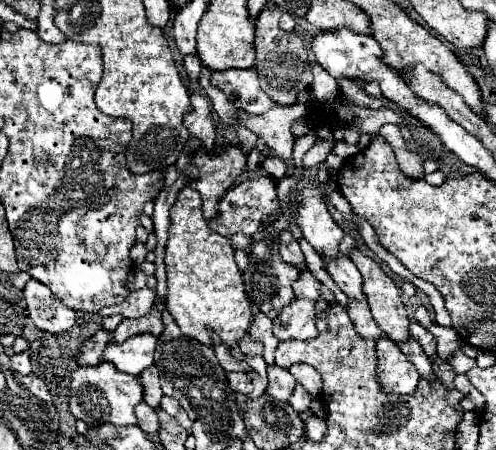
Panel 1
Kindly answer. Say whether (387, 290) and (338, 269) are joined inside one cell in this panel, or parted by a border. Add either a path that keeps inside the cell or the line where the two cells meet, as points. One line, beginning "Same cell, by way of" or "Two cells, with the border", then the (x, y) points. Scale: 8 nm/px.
Two cells, with the border (348, 255), (362, 275), (362, 290), (366, 295), (366, 302)

